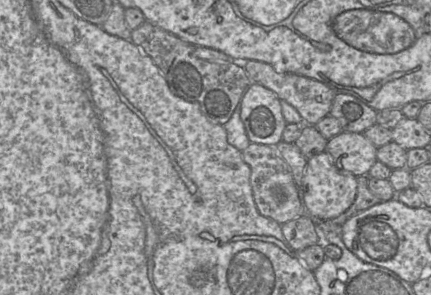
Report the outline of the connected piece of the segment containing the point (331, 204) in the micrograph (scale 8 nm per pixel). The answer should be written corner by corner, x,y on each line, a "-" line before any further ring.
322,152
308,159
300,186
300,199
306,214
315,222
332,220
345,213
354,203
356,194
357,177
338,170
327,152

